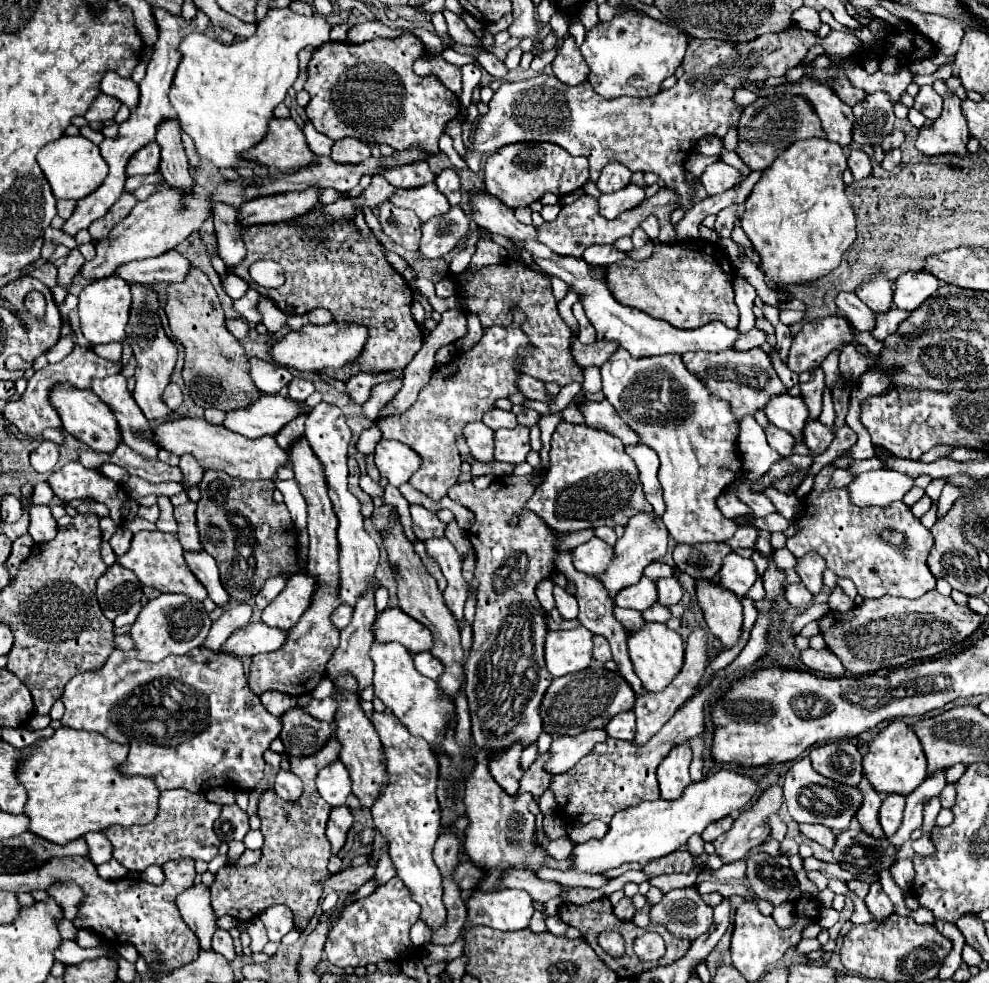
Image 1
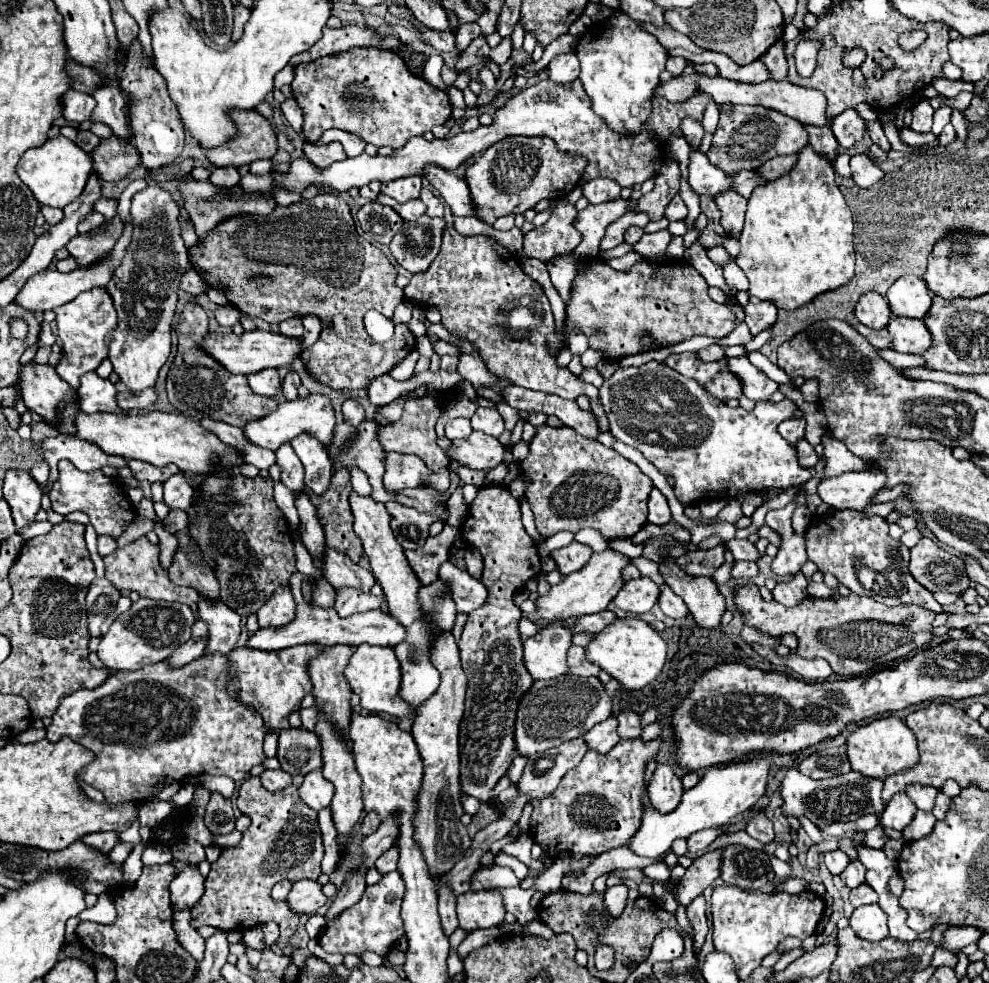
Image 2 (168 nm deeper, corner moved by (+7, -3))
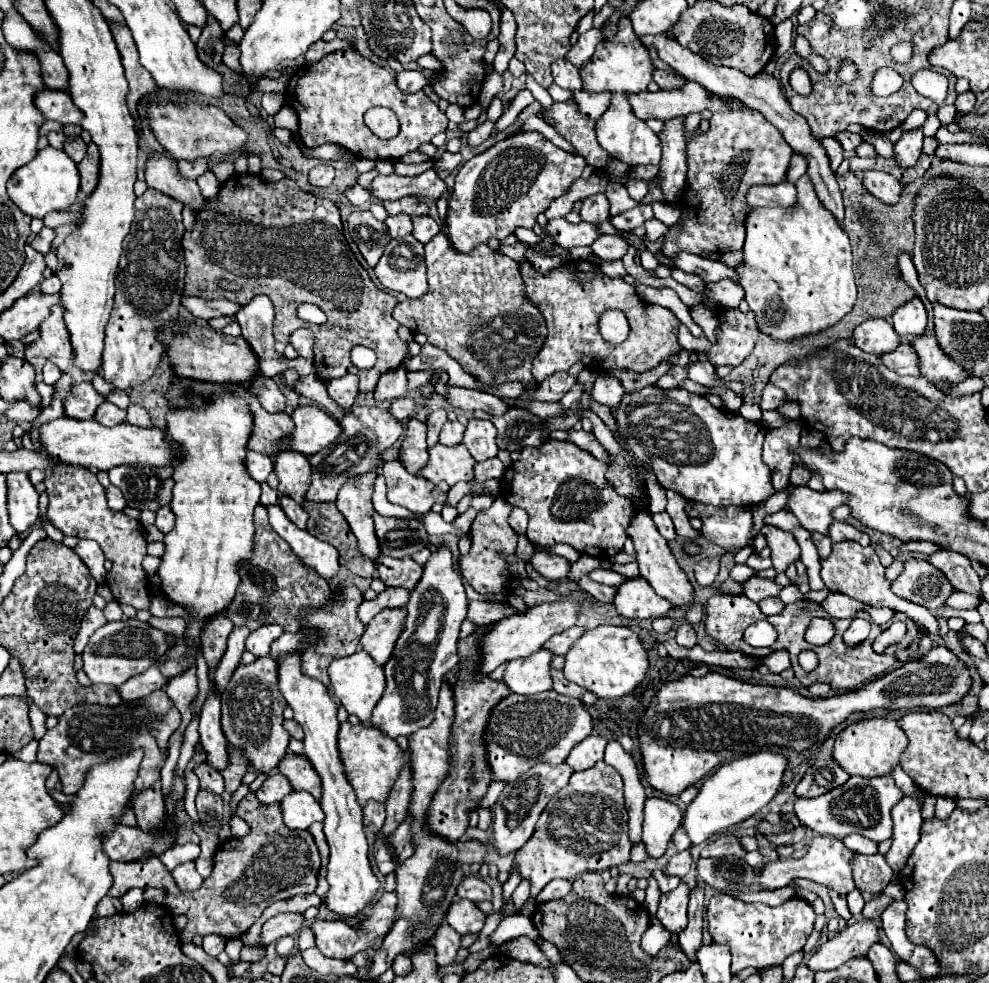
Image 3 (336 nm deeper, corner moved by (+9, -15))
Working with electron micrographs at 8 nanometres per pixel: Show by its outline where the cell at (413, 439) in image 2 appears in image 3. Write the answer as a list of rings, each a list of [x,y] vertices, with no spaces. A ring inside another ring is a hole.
[[[416,418],[406,422],[404,440],[402,440],[402,446],[400,446],[400,462],[414,476],[420,476],[422,468],[428,464],[426,424],[416,420]]]

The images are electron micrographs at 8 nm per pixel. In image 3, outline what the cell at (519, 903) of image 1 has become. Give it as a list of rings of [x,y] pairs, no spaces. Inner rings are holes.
[[[454,900],[450,906],[450,912],[446,914],[446,922],[458,932],[458,934],[478,934],[484,926],[486,914],[470,900]]]

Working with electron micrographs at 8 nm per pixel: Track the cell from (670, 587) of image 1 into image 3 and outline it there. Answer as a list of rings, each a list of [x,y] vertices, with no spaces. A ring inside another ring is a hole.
[[[684,622],[684,624],[680,624],[676,628],[676,642],[680,646],[686,646],[686,648],[690,648],[690,646],[696,644],[696,632],[694,632],[694,628],[688,622]]]

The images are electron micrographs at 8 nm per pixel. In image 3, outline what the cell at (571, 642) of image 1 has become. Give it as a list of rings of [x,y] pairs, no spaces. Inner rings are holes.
[[[550,650],[534,652],[528,658],[512,660],[504,672],[504,682],[514,694],[532,696],[552,688],[550,664],[554,654]]]

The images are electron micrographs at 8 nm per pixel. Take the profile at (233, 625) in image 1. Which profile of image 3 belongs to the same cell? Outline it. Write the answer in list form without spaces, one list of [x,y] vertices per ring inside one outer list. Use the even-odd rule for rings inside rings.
[[[158,664],[148,668],[148,672],[142,672],[134,678],[130,678],[128,682],[124,682],[122,686],[118,686],[118,692],[122,696],[122,700],[136,700],[140,696],[148,696],[150,692],[166,686],[168,678],[162,676]]]

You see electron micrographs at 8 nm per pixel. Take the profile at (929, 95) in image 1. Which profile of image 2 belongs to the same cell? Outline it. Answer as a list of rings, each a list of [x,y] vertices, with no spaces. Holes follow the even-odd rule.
[[[922,98],[914,108],[912,108],[912,124],[908,126],[914,132],[930,132],[932,130],[932,114],[934,108],[930,106],[930,102],[926,98]]]

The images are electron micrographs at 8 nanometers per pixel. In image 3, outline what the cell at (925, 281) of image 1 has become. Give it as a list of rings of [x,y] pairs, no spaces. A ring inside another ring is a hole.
[[[918,296],[896,308],[896,312],[892,314],[892,326],[900,338],[924,334],[926,324],[928,324],[928,312]]]

